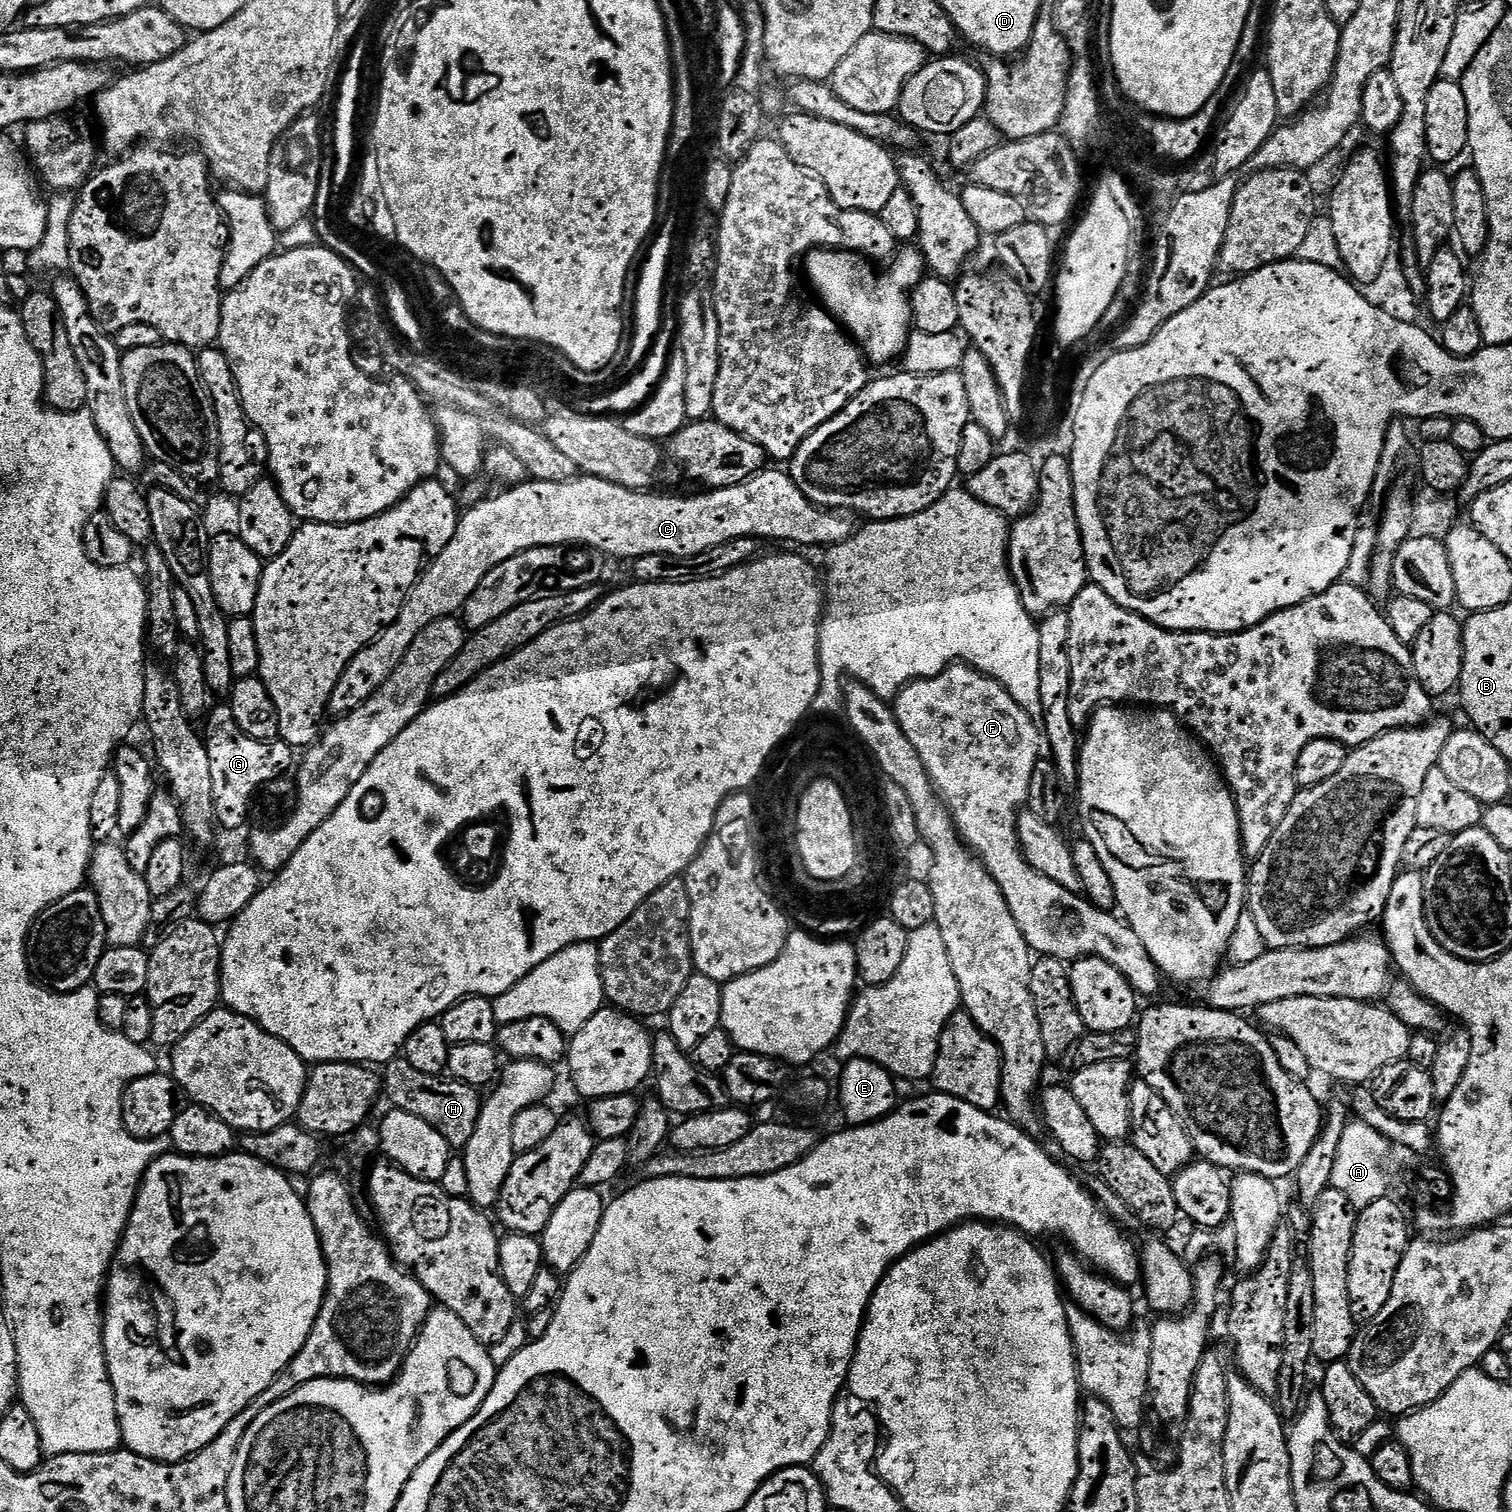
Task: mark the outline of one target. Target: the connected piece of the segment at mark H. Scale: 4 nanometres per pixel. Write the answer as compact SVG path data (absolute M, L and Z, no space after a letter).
M403 1058L390 1060L383 1065L382 1096L385 1101L389 1100L392 1108L414 1114L422 1118L422 1122L430 1122L430 1126L434 1126L434 1130L446 1138L449 1148L453 1150L463 1150L474 1134L474 1126L478 1126L482 1096L477 1089L444 1076L422 1074Z

